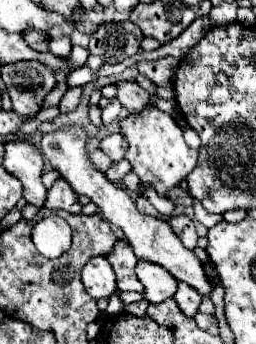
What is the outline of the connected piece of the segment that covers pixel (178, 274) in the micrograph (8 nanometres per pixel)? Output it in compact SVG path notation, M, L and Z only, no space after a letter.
M71 125L71 127L63 127L51 133L45 133L41 137L41 151L45 155L45 159L51 163L51 167L79 193L79 195L87 195L103 213L103 219L109 221L111 225L117 225L123 229L129 245L133 247L133 253L139 259L145 261L153 261L157 265L161 265L163 269L167 269L177 281L185 281L191 287L195 287L201 295L209 295L211 291L211 283L205 275L205 269L201 265L201 261L193 255L193 251L185 249L181 245L181 241L175 237L175 233L171 231L169 225L165 225L163 219L157 217L149 217L149 215L141 215L135 207L135 203L131 201L129 193L111 183L105 173L101 173L95 165L91 165L89 161L89 151L87 151L87 131L81 125Z

